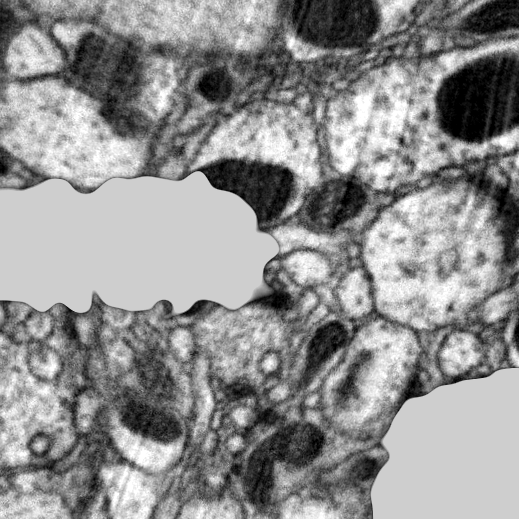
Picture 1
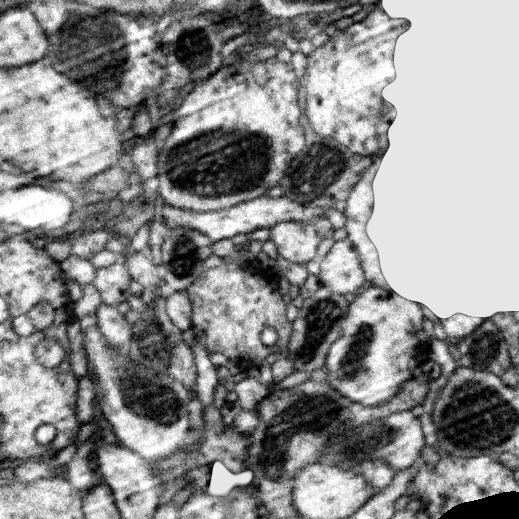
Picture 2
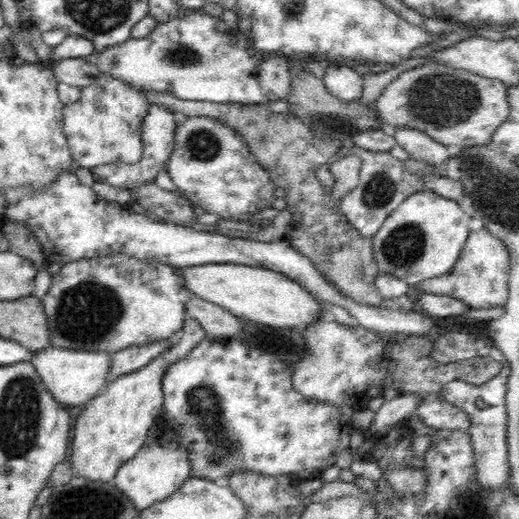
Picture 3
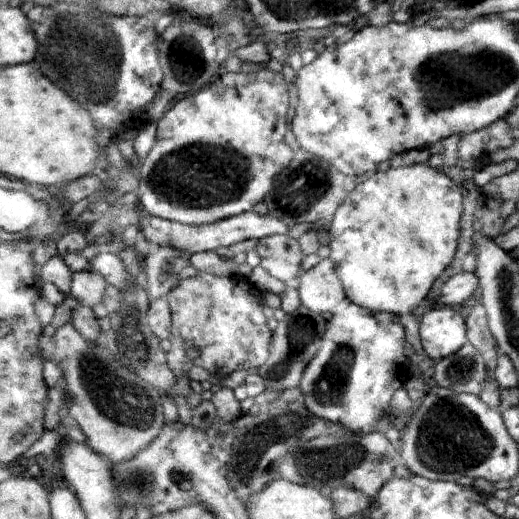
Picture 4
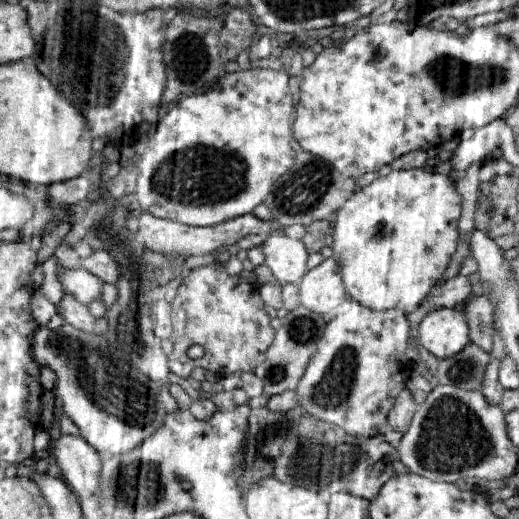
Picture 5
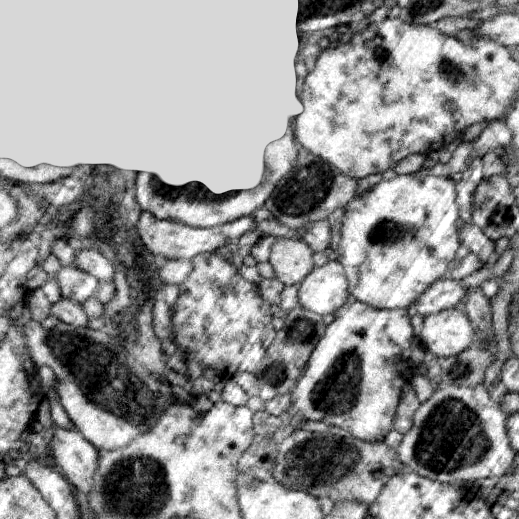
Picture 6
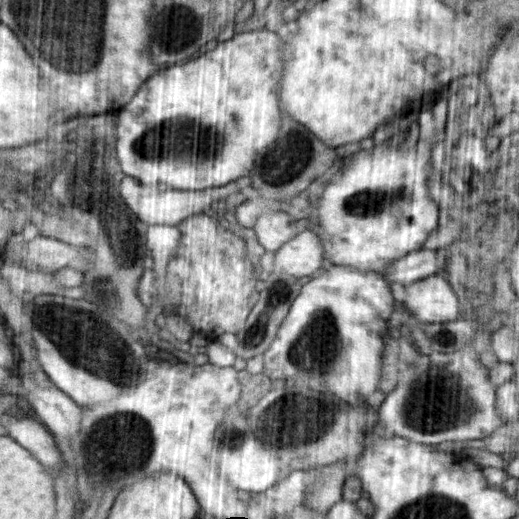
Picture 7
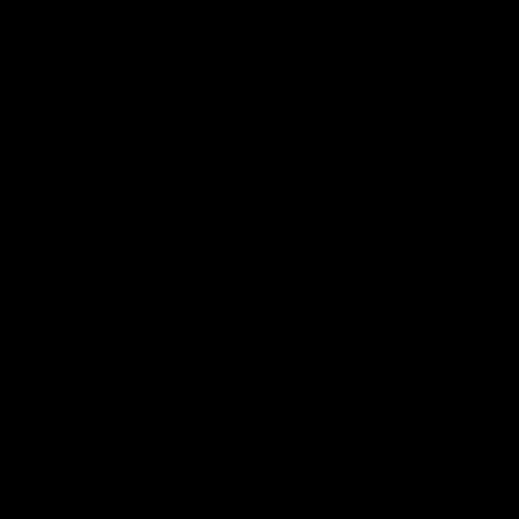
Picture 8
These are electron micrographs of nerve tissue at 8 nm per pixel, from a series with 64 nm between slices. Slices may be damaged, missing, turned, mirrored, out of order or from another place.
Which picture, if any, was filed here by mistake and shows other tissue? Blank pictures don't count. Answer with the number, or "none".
3

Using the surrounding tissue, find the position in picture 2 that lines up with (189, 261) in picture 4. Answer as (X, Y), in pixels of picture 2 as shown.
(208, 250)

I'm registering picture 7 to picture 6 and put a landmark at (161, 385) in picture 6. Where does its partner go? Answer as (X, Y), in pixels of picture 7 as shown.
(148, 351)

